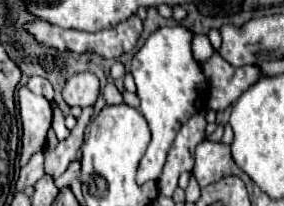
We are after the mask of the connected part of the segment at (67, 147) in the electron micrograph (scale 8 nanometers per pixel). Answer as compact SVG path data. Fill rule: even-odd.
M86 107L82 109L81 115L77 118L77 124L71 130L71 136L63 142L59 142L53 150L45 152L45 172L53 178L61 176L67 166L75 160L75 154L79 152L81 144L84 140L84 131L89 124L93 114L93 107Z

